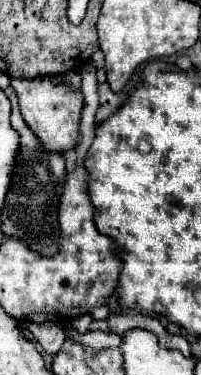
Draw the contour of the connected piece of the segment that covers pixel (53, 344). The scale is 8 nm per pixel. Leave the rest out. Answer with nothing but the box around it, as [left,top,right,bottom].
[28,323,66,353]

